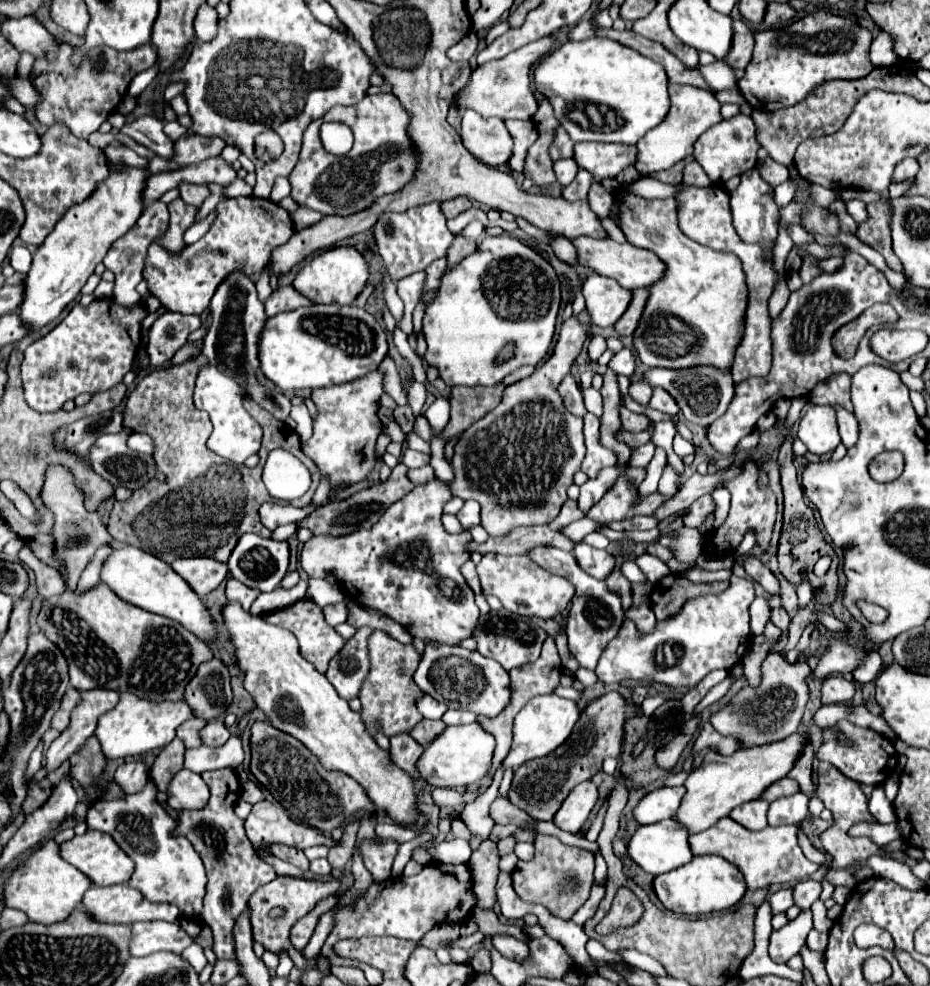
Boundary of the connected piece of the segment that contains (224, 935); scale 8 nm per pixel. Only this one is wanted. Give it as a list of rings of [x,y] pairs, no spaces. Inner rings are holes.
[[[232,768],[224,770],[212,770],[202,772],[204,782],[210,788],[210,802],[202,810],[184,810],[178,816],[178,834],[184,834],[196,852],[200,854],[206,874],[208,874],[208,886],[204,896],[204,910],[202,918],[212,928],[214,934],[214,954],[218,958],[230,958],[234,960],[234,940],[232,940],[232,928],[236,924],[236,918],[246,910],[246,902],[250,894],[258,886],[264,886],[266,882],[272,882],[278,874],[276,870],[258,858],[254,846],[250,846],[250,840],[244,832],[244,820],[240,820],[234,814],[234,804],[240,798],[240,784],[236,778],[236,772]]]

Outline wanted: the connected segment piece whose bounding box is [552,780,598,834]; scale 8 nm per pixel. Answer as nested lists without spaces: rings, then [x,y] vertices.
[[[586,780],[586,782],[578,784],[576,788],[572,788],[572,792],[564,800],[562,808],[556,812],[552,822],[558,828],[576,834],[582,828],[582,824],[586,822],[588,814],[596,806],[596,802],[598,802],[598,788],[592,780]]]

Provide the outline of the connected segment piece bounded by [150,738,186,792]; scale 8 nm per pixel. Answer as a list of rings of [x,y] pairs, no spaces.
[[[174,738],[158,754],[156,762],[150,768],[150,776],[154,778],[154,782],[156,782],[156,786],[158,786],[160,792],[166,792],[168,790],[168,784],[170,784],[170,778],[178,770],[182,770],[182,766],[184,766],[184,752],[186,752],[184,742],[180,738]]]

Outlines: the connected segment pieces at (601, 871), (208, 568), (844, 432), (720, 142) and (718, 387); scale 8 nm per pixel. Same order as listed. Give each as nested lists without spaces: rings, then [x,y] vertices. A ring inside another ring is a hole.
[[[600,850],[594,853],[595,855],[595,870],[594,870],[594,882],[600,883],[607,876],[607,864],[601,855]]]
[[[180,558],[170,566],[188,582],[188,586],[198,596],[212,592],[228,574],[226,564],[214,562],[214,558]]]
[[[834,406],[834,408],[836,408],[836,418],[838,418],[842,444],[846,448],[852,448],[856,444],[856,440],[858,440],[858,420],[854,418],[854,414],[846,412],[844,408],[840,408],[840,406]]]
[[[740,114],[730,120],[722,120],[718,126],[706,130],[694,144],[694,158],[700,162],[712,184],[724,184],[732,176],[740,176],[746,170],[752,170],[758,164],[758,150],[760,144],[756,144],[756,126],[750,116]]]
[[[696,366],[696,368],[688,368],[688,370],[650,368],[644,374],[644,378],[650,382],[652,388],[660,386],[660,388],[668,390],[670,394],[674,394],[674,400],[678,402],[684,418],[694,424],[700,424],[700,426],[710,426],[716,418],[720,418],[726,412],[726,408],[734,396],[732,374],[712,368],[712,366]]]

